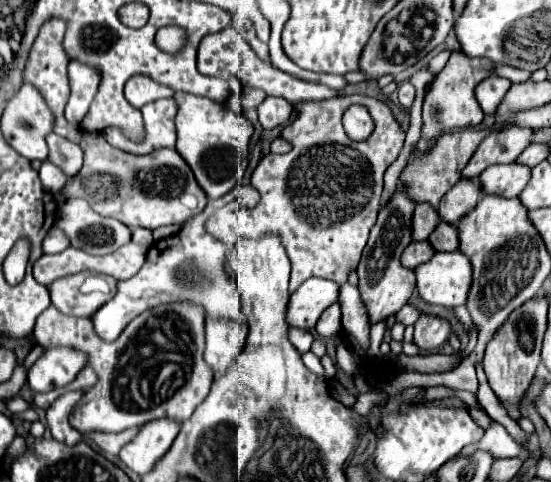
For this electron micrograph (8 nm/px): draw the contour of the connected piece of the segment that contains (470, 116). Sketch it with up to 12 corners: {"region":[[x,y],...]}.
{"region":[[454,51],[422,103],[414,155],[438,137],[474,127],[476,85],[496,63]]}

